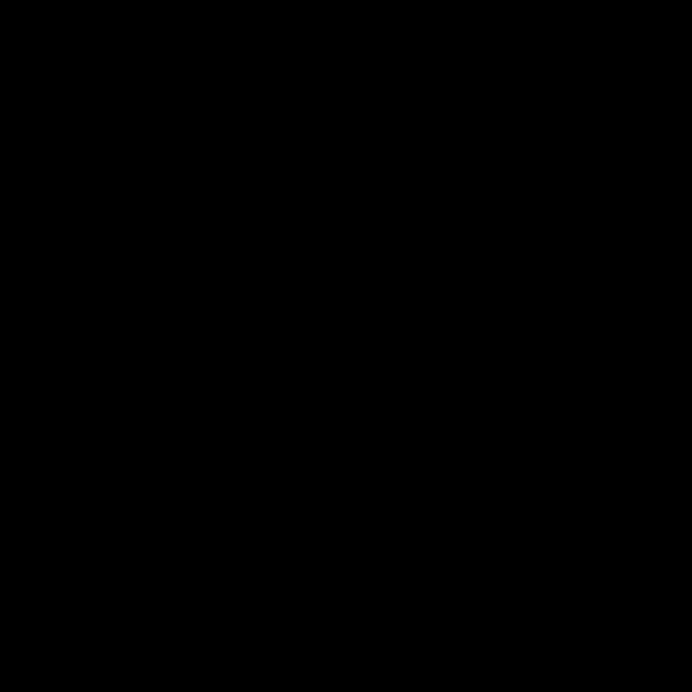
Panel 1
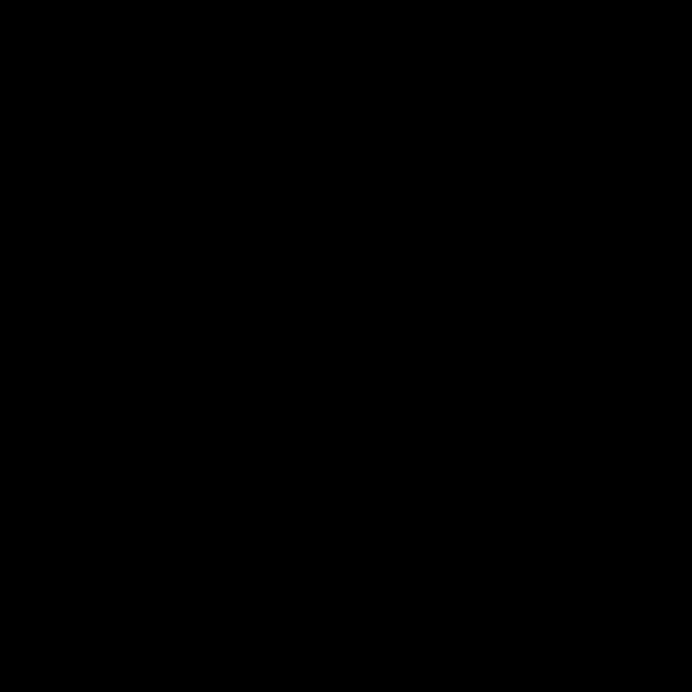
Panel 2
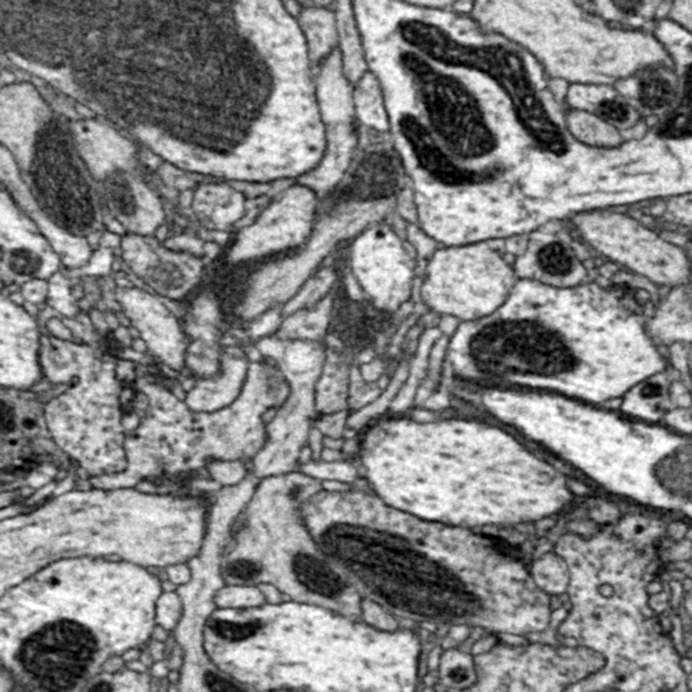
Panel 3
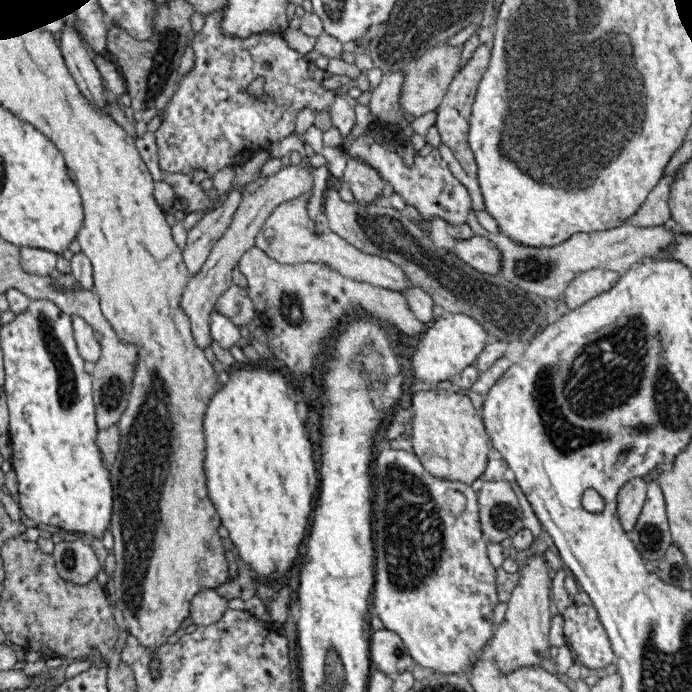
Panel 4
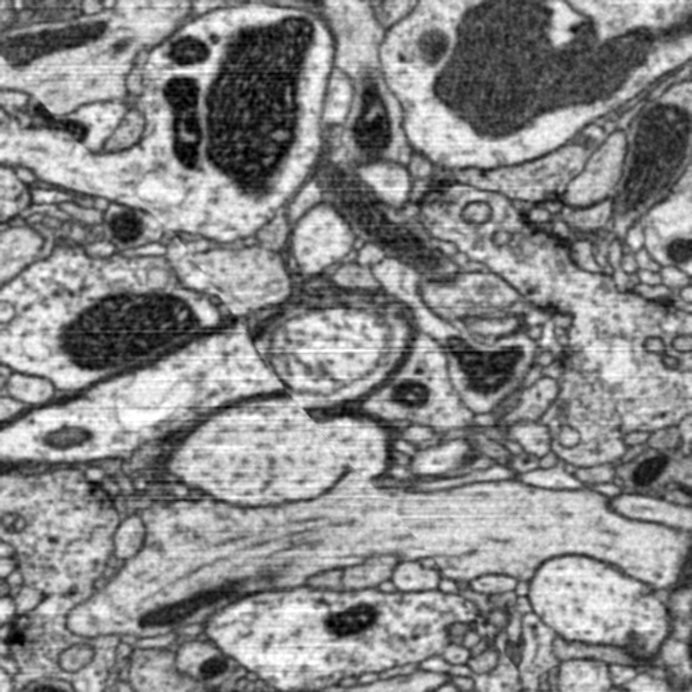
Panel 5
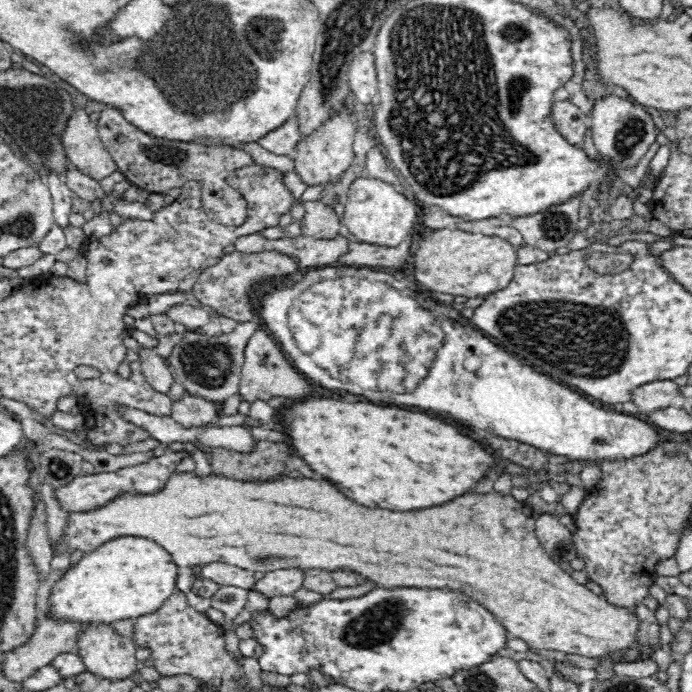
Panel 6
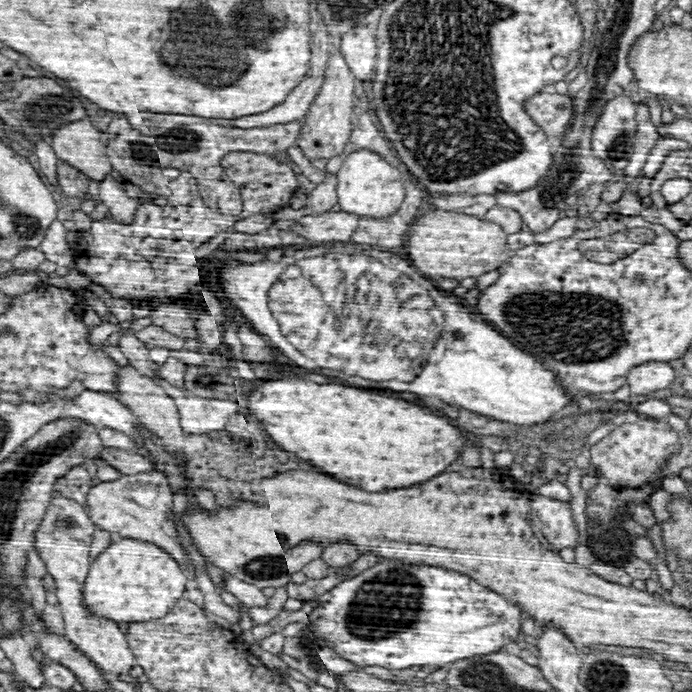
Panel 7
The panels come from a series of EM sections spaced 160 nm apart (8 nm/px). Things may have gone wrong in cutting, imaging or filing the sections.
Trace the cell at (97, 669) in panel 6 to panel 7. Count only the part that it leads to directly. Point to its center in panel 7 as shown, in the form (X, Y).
(63, 538)

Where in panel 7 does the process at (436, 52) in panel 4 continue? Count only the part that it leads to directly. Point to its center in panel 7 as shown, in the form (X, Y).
(78, 144)

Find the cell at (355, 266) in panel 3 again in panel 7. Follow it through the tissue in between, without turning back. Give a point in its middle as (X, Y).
(368, 186)

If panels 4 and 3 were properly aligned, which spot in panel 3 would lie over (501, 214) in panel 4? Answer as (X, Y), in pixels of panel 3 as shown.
(268, 158)

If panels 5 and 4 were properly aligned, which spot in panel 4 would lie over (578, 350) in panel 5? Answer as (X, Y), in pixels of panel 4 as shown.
(283, 131)

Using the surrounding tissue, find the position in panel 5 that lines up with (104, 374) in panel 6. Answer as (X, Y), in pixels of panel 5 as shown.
(596, 384)

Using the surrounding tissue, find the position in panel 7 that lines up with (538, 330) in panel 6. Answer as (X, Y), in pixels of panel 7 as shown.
(533, 318)

